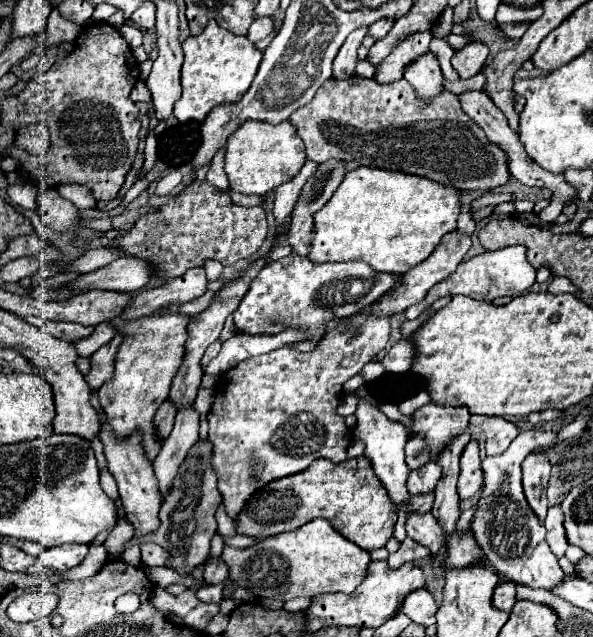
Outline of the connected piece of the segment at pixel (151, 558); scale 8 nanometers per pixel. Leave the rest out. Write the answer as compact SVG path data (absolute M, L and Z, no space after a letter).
M144 544L142 548L142 562L146 566L164 566L168 560L168 552L158 544Z

